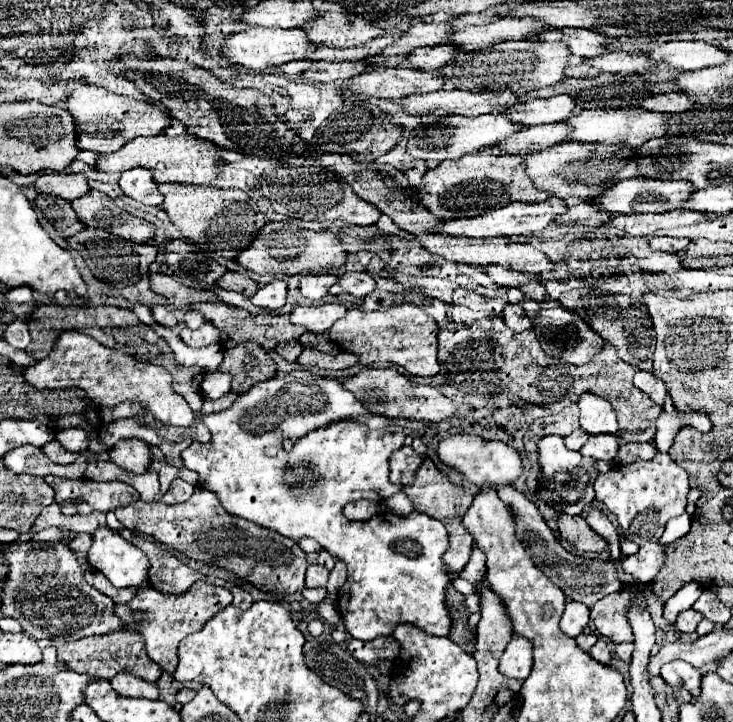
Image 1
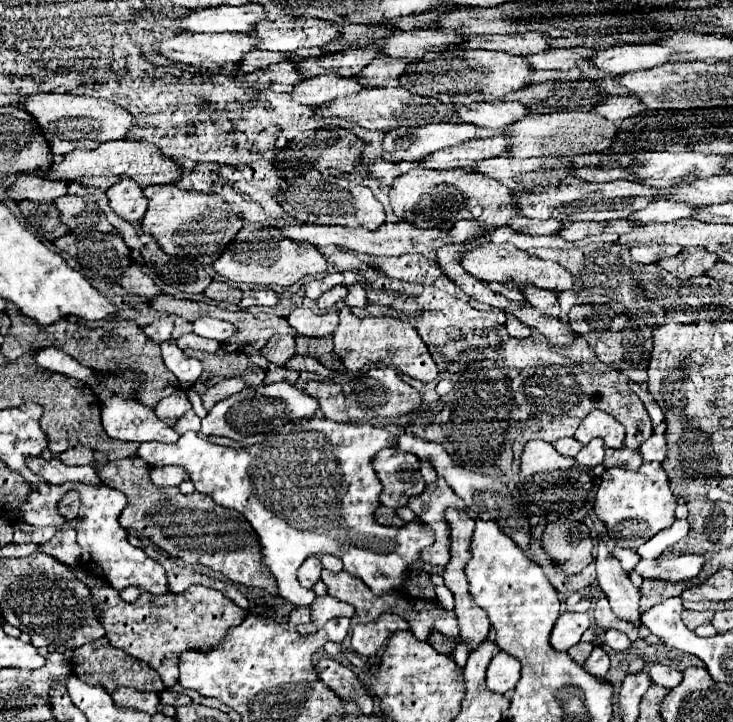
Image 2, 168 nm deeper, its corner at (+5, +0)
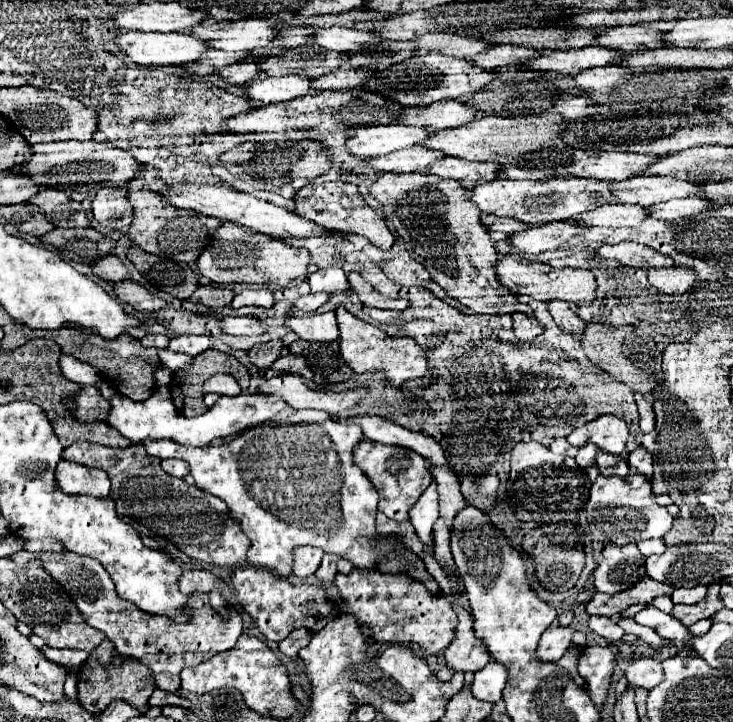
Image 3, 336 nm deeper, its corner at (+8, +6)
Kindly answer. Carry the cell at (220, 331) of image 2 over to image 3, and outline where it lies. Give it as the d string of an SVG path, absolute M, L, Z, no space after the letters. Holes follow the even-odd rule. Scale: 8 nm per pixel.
M232 316L222 318L222 330L232 336L258 336L266 332L264 324L256 318L232 318Z

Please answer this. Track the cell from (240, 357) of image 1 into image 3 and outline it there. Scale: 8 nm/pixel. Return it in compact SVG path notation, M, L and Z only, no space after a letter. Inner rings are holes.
M210 348L210 350L202 352L198 358L194 358L188 366L184 366L184 368L178 370L178 372L174 372L172 382L170 382L170 394L172 394L172 398L176 396L178 402L184 400L184 398L200 398L200 394L202 394L202 384L204 384L210 376L214 376L214 374L230 374L230 376L234 376L236 380L246 380L246 386L248 386L248 380L250 380L250 374L248 374L248 370L246 370L244 364L240 364L234 356L228 356L228 354L224 354L224 352L218 352L218 350L212 350L212 348Z

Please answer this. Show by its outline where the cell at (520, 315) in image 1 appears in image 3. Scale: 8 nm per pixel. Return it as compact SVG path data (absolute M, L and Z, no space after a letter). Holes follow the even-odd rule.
M512 314L514 320L514 334L520 342L532 342L536 336L540 336L544 332L544 326L534 318L534 316L526 316L526 314Z

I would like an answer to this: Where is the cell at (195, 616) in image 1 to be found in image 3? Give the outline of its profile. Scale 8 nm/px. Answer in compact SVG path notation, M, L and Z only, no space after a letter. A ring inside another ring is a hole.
M14 552L8 556L18 562L18 566L26 566L32 560L42 560L42 568L62 584L62 588L70 594L74 604L78 606L84 622L96 630L102 630L106 638L114 644L114 648L126 656L136 658L144 666L152 670L156 686L166 692L176 692L180 688L180 672L188 666L198 666L210 660L218 652L226 652L234 648L238 636L242 634L242 618L234 608L228 608L230 620L222 620L216 610L208 604L208 594L192 594L188 596L188 610L192 614L190 624L170 622L166 616L142 614L142 610L134 608L134 604L118 598L114 582L110 574L90 556L82 556L76 552Z

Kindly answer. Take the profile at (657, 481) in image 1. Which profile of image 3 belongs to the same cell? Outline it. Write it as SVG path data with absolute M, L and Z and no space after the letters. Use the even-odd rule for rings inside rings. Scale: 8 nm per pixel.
M630 472L626 478L602 478L590 486L590 502L586 508L586 520L590 524L590 532L598 542L612 544L630 544L650 538L664 538L672 528L672 516L664 506L654 502L652 486L642 474Z

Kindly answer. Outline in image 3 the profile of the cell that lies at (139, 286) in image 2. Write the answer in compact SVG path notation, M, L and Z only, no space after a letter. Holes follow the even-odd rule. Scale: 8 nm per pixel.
M106 254L102 256L94 266L92 266L92 272L102 278L102 280L108 280L108 282L118 282L118 280L128 280L128 270L126 266L114 256L114 254Z

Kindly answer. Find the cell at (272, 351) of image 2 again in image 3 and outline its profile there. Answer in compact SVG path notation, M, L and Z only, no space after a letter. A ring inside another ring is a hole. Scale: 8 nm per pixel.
M272 340L272 342L266 342L266 344L258 344L248 352L248 358L260 370L268 370L272 366L272 362L280 356L282 346L284 346L282 340Z

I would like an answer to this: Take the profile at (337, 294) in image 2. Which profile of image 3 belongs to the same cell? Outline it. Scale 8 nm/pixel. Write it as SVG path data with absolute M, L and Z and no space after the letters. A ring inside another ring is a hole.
M306 294L306 296L302 296L302 298L298 298L296 302L294 302L294 306L296 308L300 308L302 312L314 312L314 310L318 310L324 302L328 302L328 294Z

